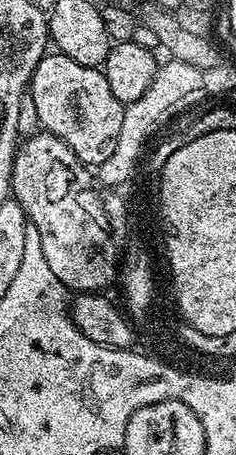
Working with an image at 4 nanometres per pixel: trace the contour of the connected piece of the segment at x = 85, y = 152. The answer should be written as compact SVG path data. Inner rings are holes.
M59 53L45 54L32 74L30 94L39 126L54 137L64 139L85 165L102 163L113 153L121 132L125 104L110 93L101 68L78 65L78 61Z

